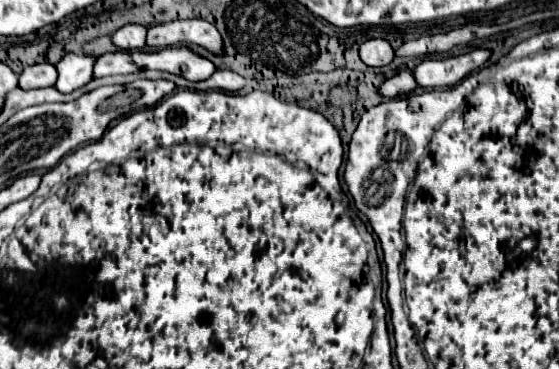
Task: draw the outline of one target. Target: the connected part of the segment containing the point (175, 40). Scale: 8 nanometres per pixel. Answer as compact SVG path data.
M185 19L169 21L155 27L149 27L147 47L163 49L175 45L201 45L213 53L223 53L223 41L215 25L205 19Z

